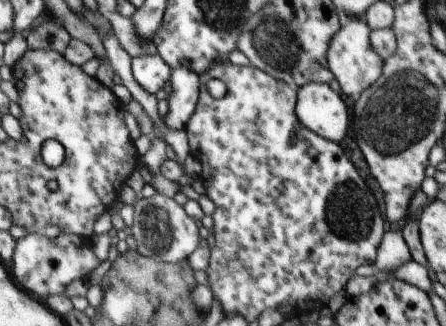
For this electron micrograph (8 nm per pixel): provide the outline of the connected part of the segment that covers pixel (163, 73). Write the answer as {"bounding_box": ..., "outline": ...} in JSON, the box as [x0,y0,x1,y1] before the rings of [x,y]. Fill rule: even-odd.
{"bounding_box":[130,53,172,94],"outline":[[[157,53],[130,58],[130,72],[139,87],[150,94],[162,89],[172,75],[171,68]]]}

